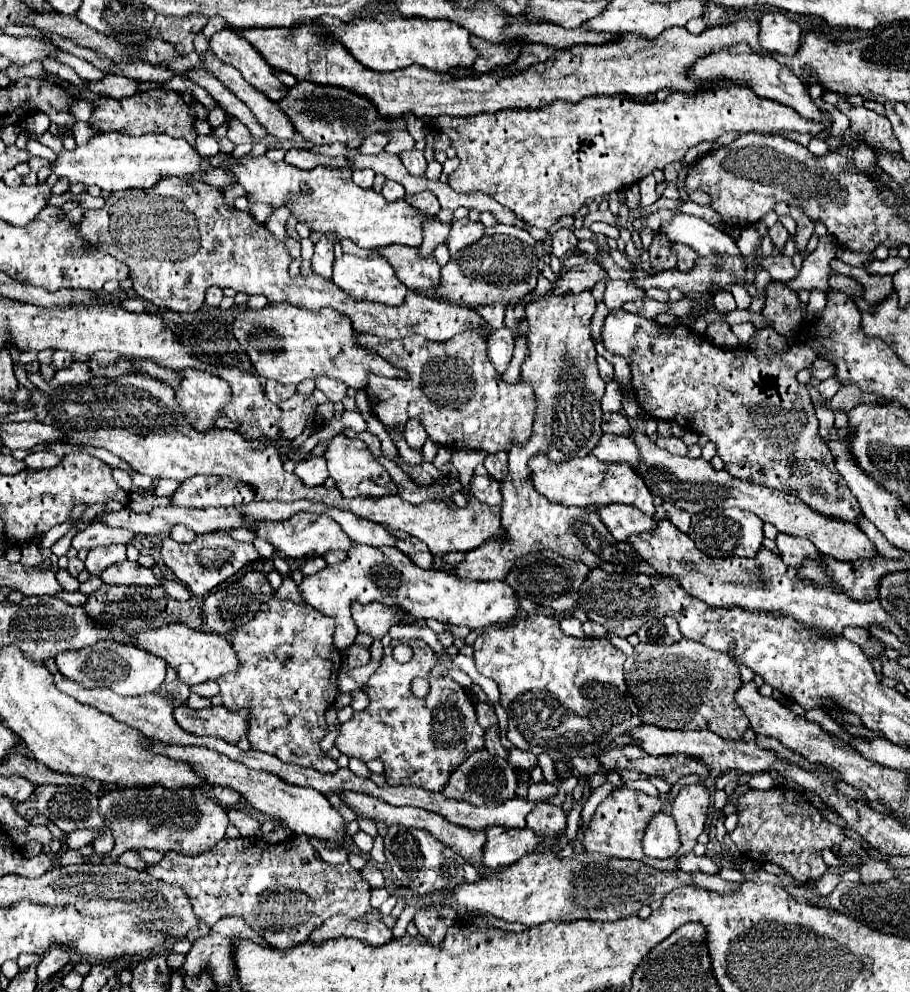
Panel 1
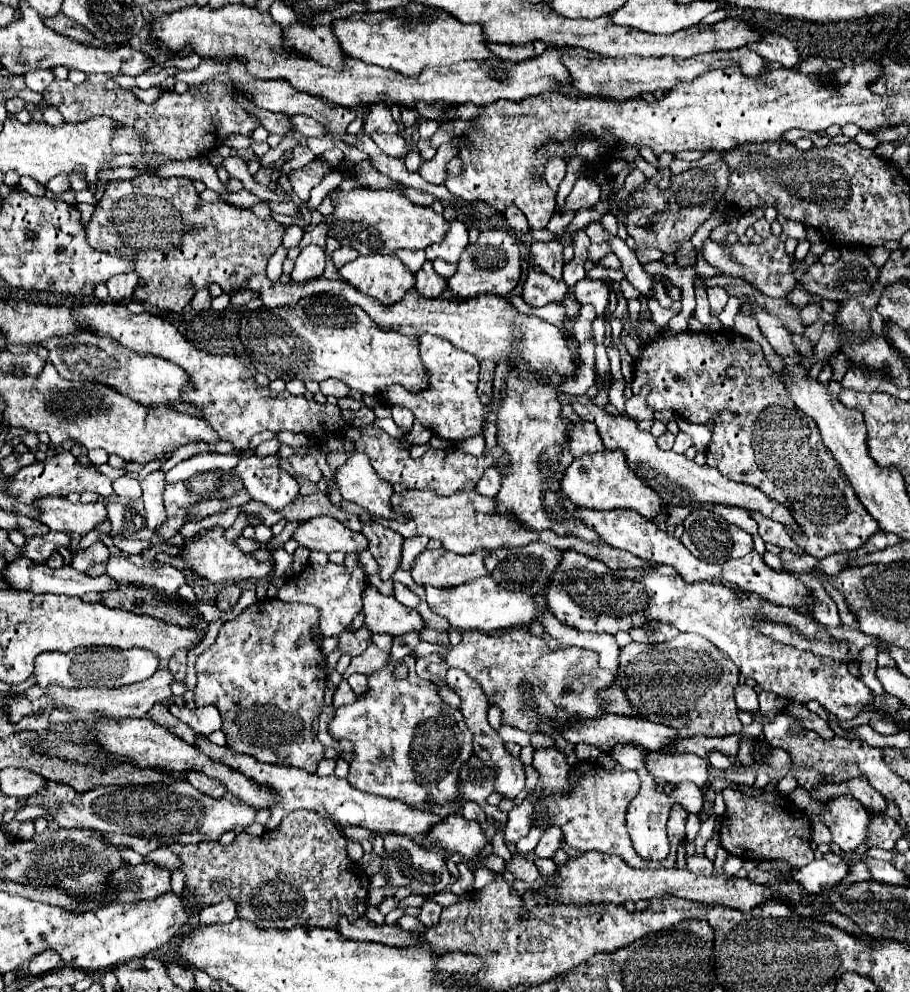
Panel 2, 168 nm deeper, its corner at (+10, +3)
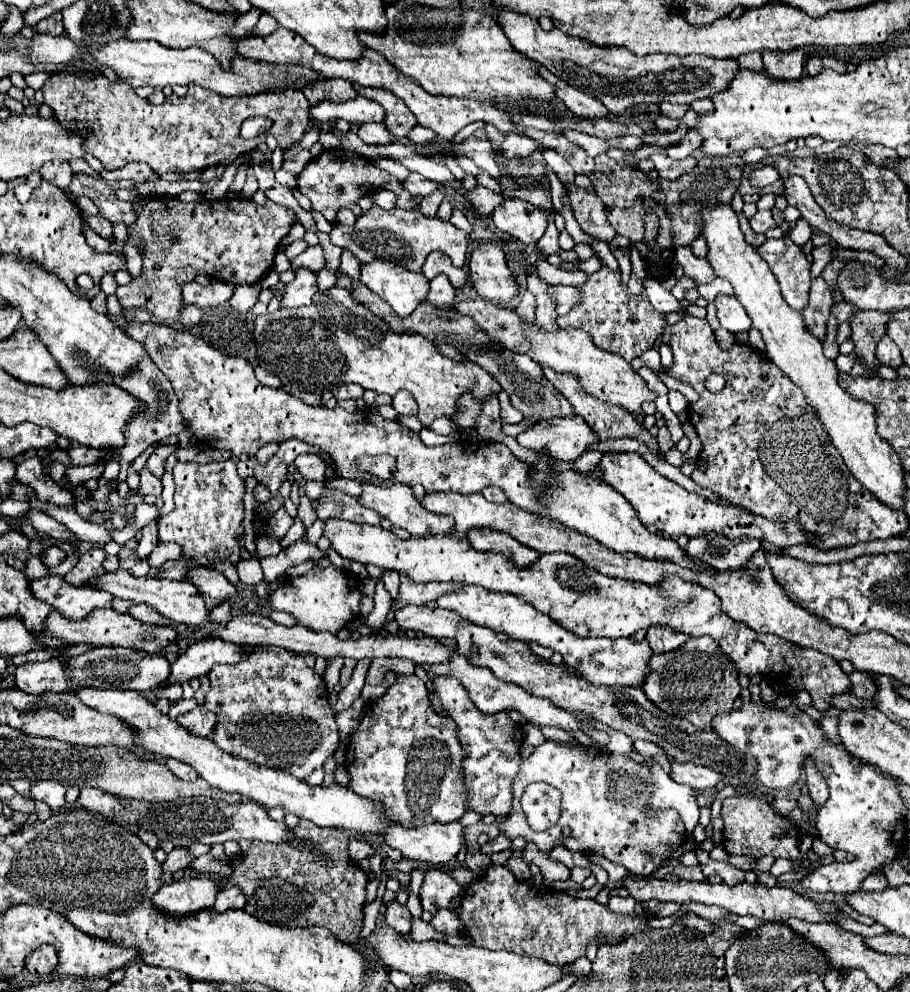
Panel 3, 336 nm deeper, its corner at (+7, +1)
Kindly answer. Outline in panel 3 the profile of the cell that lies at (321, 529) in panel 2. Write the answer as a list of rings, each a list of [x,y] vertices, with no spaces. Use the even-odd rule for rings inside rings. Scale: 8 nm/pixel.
[[[326,521],[326,529],[324,529],[324,537],[330,539],[332,547],[346,559],[350,561],[360,561],[360,563],[372,563],[378,565],[380,569],[394,569],[398,573],[408,575],[414,583],[430,583],[430,581],[456,581],[462,585],[480,585],[488,591],[496,591],[496,593],[512,593],[522,597],[524,601],[528,601],[530,605],[534,605],[536,609],[540,609],[542,613],[548,613],[556,623],[564,625],[568,631],[580,635],[580,637],[610,637],[610,639],[618,639],[618,637],[630,637],[632,633],[636,633],[638,629],[648,629],[652,625],[668,625],[672,629],[680,629],[682,633],[688,633],[690,637],[700,637],[700,635],[710,635],[722,649],[726,655],[730,655],[736,663],[736,669],[748,677],[762,673],[764,677],[768,673],[772,673],[770,677],[776,679],[776,683],[784,687],[794,687],[794,681],[800,681],[804,685],[804,689],[810,693],[812,703],[818,711],[830,709],[828,699],[836,693],[848,693],[848,675],[840,669],[840,665],[814,649],[804,649],[804,647],[790,647],[784,639],[776,637],[776,635],[762,635],[752,631],[750,627],[746,627],[744,623],[738,623],[734,619],[730,619],[722,607],[720,607],[720,599],[716,597],[716,593],[712,593],[710,589],[704,589],[700,585],[694,583],[686,583],[678,577],[670,577],[664,579],[658,585],[646,585],[646,583],[636,583],[636,581],[626,581],[626,579],[616,579],[616,577],[608,577],[602,573],[596,573],[594,569],[588,569],[582,561],[578,561],[576,557],[572,557],[570,553],[548,553],[548,555],[540,555],[532,565],[524,565],[518,567],[512,559],[502,557],[500,553],[480,553],[476,551],[466,537],[458,537],[458,535],[426,535],[426,537],[410,537],[410,539],[400,539],[396,537],[392,531],[382,529],[380,525],[358,525],[358,523],[350,523],[350,521]]]

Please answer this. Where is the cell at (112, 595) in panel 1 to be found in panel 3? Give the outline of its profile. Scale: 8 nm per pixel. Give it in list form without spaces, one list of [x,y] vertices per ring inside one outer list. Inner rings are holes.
[[[144,603],[134,605],[128,613],[130,613],[134,619],[142,621],[142,623],[150,623],[150,625],[168,625],[168,619],[166,619],[166,617],[162,617],[156,609],[152,609],[150,605],[144,605]]]

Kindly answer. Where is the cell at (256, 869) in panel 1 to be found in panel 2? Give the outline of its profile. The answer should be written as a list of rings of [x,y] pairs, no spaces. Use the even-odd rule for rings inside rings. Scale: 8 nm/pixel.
[[[303,809],[289,813],[277,829],[265,831],[261,837],[239,833],[229,845],[223,845],[219,841],[203,841],[197,845],[169,845],[169,849],[181,859],[179,871],[185,875],[187,895],[193,897],[199,909],[223,899],[233,899],[239,917],[251,921],[259,929],[291,929],[297,925],[331,929],[337,915],[349,915],[349,919],[363,917],[367,909],[369,877],[357,863],[347,857],[345,847],[347,841],[331,817],[323,817],[315,811]]]

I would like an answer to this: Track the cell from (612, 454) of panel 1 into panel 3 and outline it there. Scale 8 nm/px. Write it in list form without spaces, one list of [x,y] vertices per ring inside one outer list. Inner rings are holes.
[[[554,417],[538,421],[516,437],[516,441],[532,451],[548,453],[552,459],[574,461],[578,459],[592,443],[598,441],[596,433],[588,429],[588,423],[580,417]]]

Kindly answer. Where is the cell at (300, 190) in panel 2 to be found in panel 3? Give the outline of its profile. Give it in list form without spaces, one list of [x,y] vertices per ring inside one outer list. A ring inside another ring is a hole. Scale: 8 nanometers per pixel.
[[[342,149],[322,151],[298,175],[298,191],[304,193],[312,201],[312,207],[316,211],[320,211],[328,223],[338,221],[336,217],[338,217],[338,211],[342,207],[354,211],[356,215],[362,215],[358,201],[376,189],[388,189],[388,191],[396,193],[396,207],[404,207],[404,209],[416,209],[418,207],[414,197],[406,193],[406,189],[402,187],[402,183],[396,177],[382,171],[380,167],[376,167],[372,161],[368,161],[366,157],[362,157],[358,153],[350,153],[350,151],[342,151]]]

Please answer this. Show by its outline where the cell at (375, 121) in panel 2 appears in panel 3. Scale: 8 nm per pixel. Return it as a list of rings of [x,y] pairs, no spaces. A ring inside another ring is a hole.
[[[354,83],[354,89],[358,95],[362,97],[368,97],[376,103],[380,103],[386,111],[386,127],[392,135],[396,137],[408,137],[408,133],[416,127],[416,117],[414,113],[406,107],[406,103],[396,97],[392,91],[386,91],[386,89],[376,89],[376,87],[362,87],[358,83]]]

